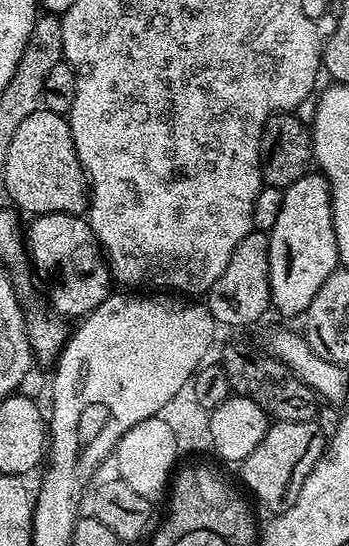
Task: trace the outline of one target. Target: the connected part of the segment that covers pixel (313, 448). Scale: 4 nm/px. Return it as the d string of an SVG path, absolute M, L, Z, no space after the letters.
M317 420L274 421L264 439L260 439L256 451L252 451L248 459L241 461L241 484L255 502L258 500L264 508L271 509L271 514L283 513L288 507L292 507L292 503L296 503L296 495L300 495L300 487L304 487L304 479L308 479L312 467L316 467L316 463L322 458L322 452L326 450L326 442Z

